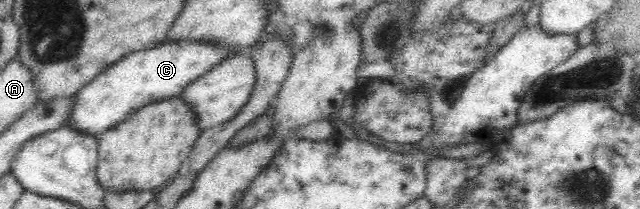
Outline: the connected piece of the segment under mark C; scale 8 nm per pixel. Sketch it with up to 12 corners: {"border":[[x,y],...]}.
{"border":[[166,39],[135,50],[78,95],[64,125],[97,134],[180,95],[247,47]]}

